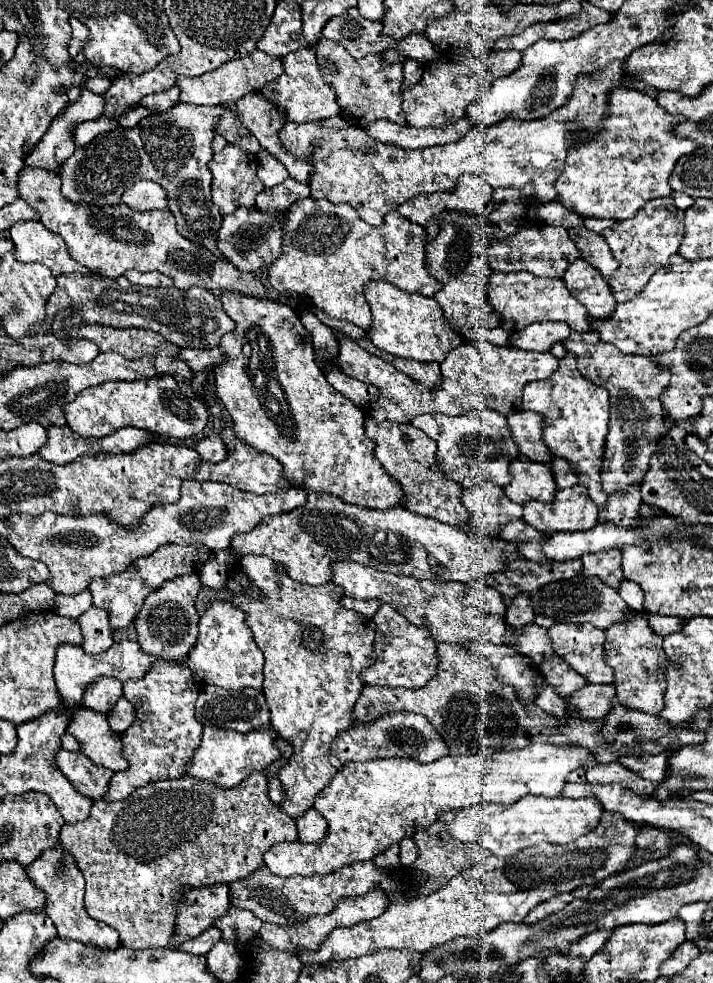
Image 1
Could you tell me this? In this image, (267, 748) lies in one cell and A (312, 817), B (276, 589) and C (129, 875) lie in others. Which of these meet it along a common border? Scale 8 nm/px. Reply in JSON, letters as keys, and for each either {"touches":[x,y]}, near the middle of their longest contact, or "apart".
{"A":"apart","B":{"touches":[275,731]},"C":{"touches":[222,786]}}

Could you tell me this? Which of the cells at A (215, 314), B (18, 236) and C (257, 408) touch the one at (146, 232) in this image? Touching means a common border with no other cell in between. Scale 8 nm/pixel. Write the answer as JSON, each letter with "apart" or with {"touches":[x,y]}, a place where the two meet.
{"A":{"touches":[196,286]},"B":{"touches":[66,247]},"C":{"touches":[241,293]}}

